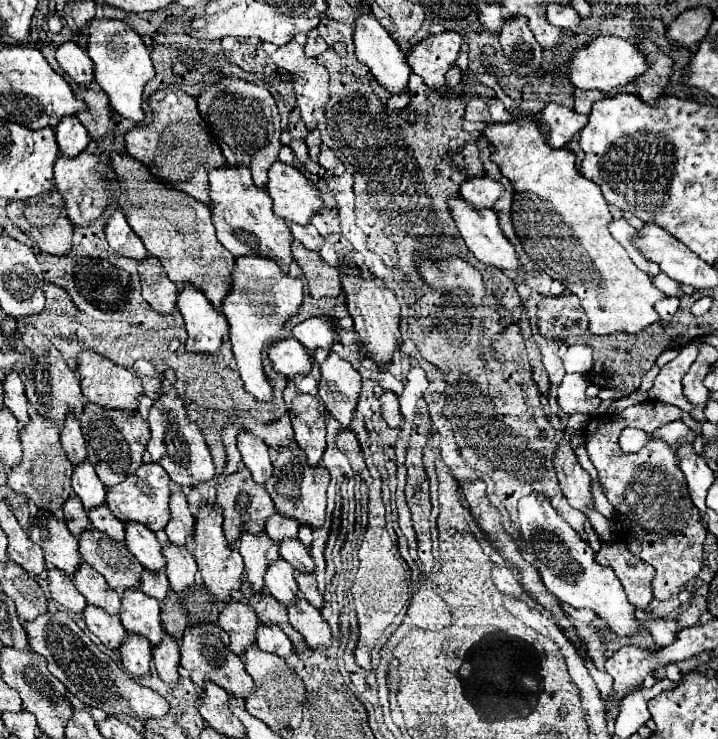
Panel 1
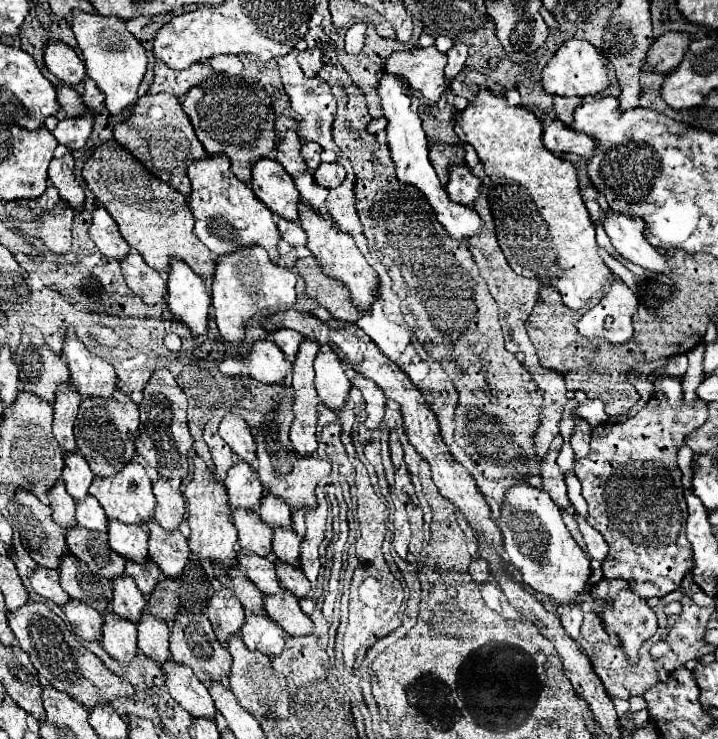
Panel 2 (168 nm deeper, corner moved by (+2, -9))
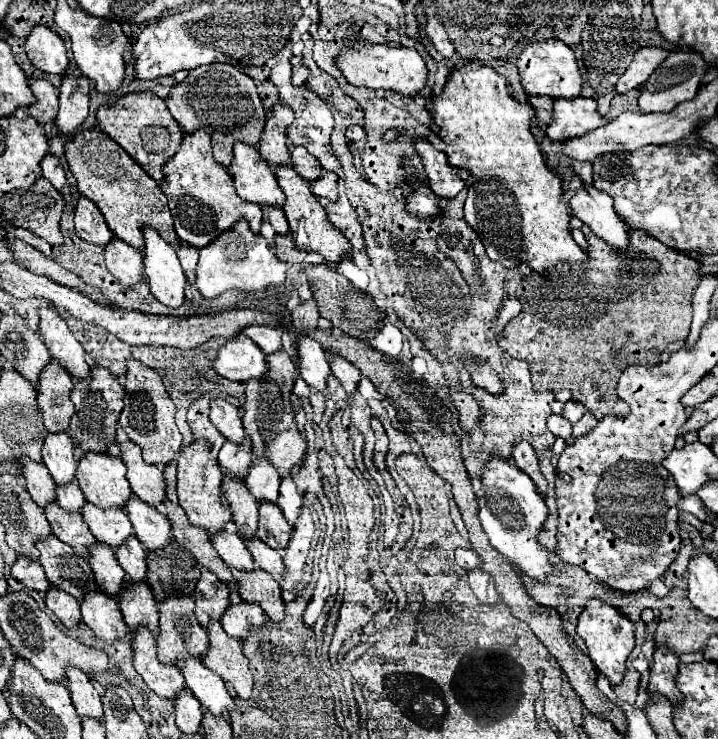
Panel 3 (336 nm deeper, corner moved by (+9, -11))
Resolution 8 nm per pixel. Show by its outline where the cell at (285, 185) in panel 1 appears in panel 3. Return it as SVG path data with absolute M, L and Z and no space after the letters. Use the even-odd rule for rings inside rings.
M239 141L233 147L233 155L231 177L235 181L237 195L249 203L283 207L285 195L277 183L273 169L265 159L261 159L259 151Z

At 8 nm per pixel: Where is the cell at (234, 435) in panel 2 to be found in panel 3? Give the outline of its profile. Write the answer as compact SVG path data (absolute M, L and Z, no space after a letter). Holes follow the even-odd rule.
M225 399L211 401L211 423L227 441L243 443L245 431L243 431L243 423L239 417L239 409L227 403Z

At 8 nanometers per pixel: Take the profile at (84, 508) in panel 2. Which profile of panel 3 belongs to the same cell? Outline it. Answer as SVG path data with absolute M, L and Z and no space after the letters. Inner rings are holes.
M77 481L57 487L57 505L63 507L69 513L81 513L83 505L85 505L85 497L81 493L81 489L77 487Z

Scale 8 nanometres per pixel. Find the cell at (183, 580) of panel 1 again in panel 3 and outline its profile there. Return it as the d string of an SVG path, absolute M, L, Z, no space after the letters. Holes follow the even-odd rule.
M131 497L127 503L127 515L133 523L137 539L145 545L147 551L161 551L171 541L171 523L157 509L149 507L137 497Z

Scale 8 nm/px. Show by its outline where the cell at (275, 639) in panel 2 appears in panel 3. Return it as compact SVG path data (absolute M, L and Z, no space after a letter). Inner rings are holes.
M251 603L231 605L221 617L223 629L227 631L227 635L235 639L247 639L253 627L263 627L265 623L267 623L267 615L263 613L263 609Z

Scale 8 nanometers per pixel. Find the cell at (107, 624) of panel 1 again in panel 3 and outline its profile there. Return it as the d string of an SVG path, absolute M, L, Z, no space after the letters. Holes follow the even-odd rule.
M51 587L45 595L45 605L59 617L59 621L67 627L67 629L75 629L81 623L81 609L79 609L79 601L75 597L71 597L69 593Z

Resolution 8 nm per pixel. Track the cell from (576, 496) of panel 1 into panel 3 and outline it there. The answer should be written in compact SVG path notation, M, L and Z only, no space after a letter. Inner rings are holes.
M519 441L515 445L515 449L513 449L513 459L515 459L517 467L521 467L521 471L525 471L533 479L533 483L539 489L539 493L545 497L549 485L547 485L547 479L543 477L543 473L539 469L539 459L537 459L533 447L527 441Z

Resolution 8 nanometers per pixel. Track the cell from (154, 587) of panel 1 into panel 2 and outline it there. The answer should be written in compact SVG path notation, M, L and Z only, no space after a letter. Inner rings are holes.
M148 559L146 563L136 563L136 561L126 561L126 569L124 569L130 577L134 577L138 589L144 595L150 595L152 589L156 587L156 581L160 581L162 571L154 565L152 559Z

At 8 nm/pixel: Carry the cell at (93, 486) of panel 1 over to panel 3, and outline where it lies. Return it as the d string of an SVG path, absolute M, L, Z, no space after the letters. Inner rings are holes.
M47 433L45 435L43 463L53 475L57 485L65 485L75 479L77 461L73 457L73 441L67 433Z

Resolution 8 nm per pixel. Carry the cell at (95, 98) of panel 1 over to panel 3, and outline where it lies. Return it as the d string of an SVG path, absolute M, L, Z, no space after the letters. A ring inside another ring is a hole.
M35 79L35 81L29 81L29 85L37 97L37 103L29 107L29 113L39 123L53 121L57 115L57 89L47 79Z

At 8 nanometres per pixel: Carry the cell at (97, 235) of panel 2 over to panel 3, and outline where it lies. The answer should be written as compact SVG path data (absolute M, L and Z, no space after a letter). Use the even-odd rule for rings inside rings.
M81 197L77 201L75 231L83 241L99 245L99 247L105 247L105 243L111 243L111 239L113 239L113 233L107 227L101 211L87 197Z

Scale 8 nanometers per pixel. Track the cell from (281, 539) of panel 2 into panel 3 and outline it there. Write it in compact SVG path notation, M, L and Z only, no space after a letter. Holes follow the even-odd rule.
M259 503L259 529L257 537L273 549L285 549L293 529L287 525L281 509L273 503Z

